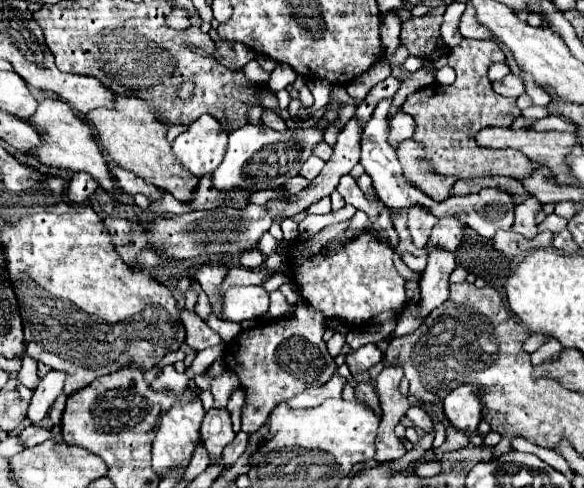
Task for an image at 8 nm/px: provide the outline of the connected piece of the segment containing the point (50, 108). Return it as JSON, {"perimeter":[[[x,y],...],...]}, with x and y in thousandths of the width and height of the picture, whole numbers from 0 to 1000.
{"perimeter":[[[84,199],[74,203],[63,219],[63,232],[57,236],[57,244],[50,252],[70,277],[70,301],[60,305],[60,318],[74,338],[118,346],[125,355],[152,355],[170,375],[170,383],[180,387],[187,400],[200,395],[197,367],[187,350],[187,338],[176,322],[176,309],[163,285],[159,264],[149,256],[149,248],[132,240],[115,211],[91,207]]]}

